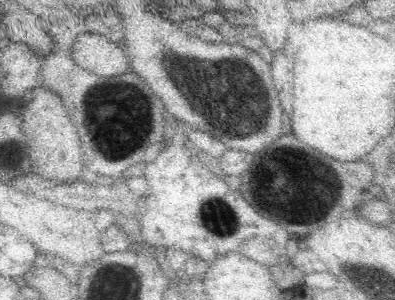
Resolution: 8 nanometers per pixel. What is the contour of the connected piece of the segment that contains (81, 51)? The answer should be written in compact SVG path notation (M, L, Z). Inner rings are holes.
M101 34L76 36L71 52L72 60L78 66L98 76L108 78L130 72L130 62L120 43Z

